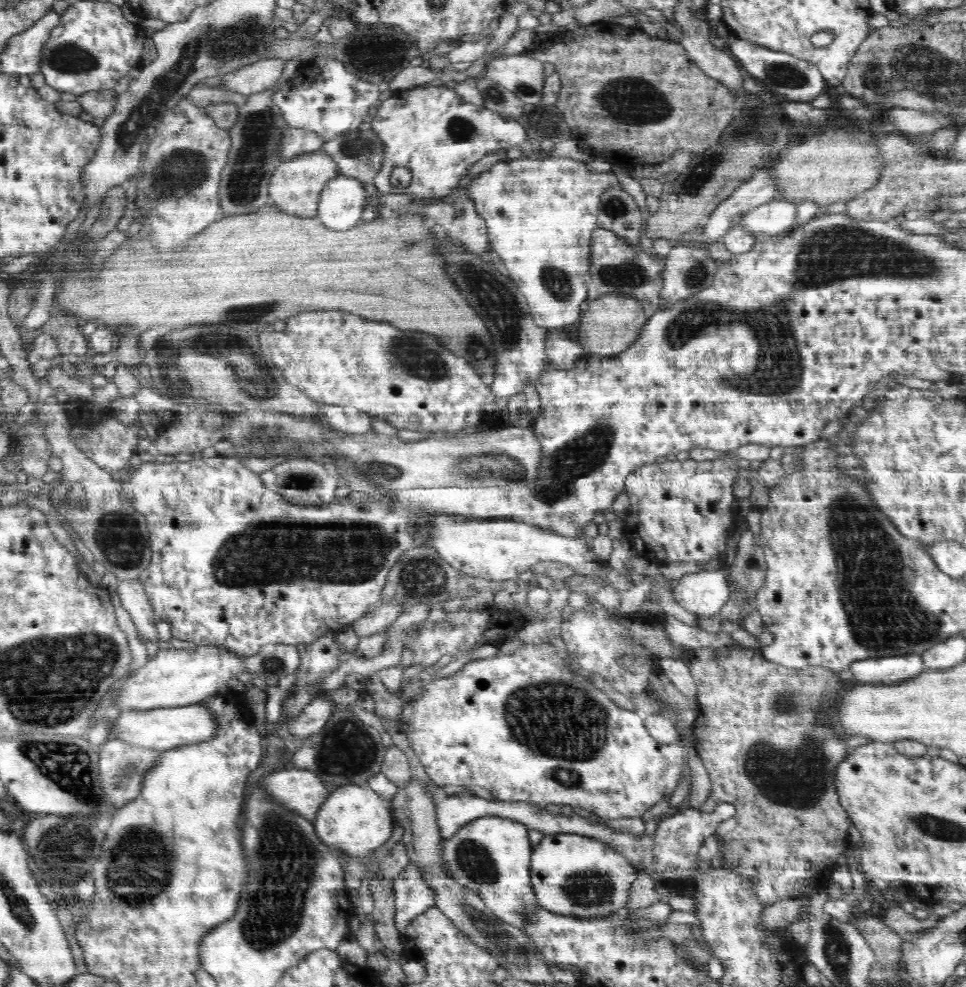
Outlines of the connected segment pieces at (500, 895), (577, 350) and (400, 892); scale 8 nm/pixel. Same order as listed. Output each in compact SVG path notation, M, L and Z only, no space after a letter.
M483 816L464 824L452 838L442 839L440 842L442 865L450 873L450 876L453 876L458 884L478 893L496 918L500 917L502 922L522 931L528 922L528 915L522 915L522 912L530 912L539 906L530 882L530 860L533 846L528 839L528 830L529 828L525 824L515 820L499 816Z
M560 328L550 329L545 342L546 358L556 369L570 369L586 354L579 342L566 336Z
M408 862L402 874L398 874L398 878L394 878L392 885L395 927L402 934L413 918L434 907L435 894L425 883L419 868L411 862Z

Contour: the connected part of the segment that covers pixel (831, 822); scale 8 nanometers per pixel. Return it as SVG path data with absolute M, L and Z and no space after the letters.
M739 644L718 651L712 649L712 647L698 648L694 650L694 656L688 660L687 666L697 687L698 716L692 726L694 747L704 761L706 770L710 775L710 781L712 781L712 794L702 805L701 811L714 812L718 807L726 805L731 807L734 813L732 817L721 822L715 832L722 844L720 857L725 860L725 866L729 868L732 874L739 874L749 880L751 892L766 907L772 906L772 904L776 904L778 900L784 900L784 898L800 898L800 895L807 894L811 896L830 879L834 869L838 868L842 862L844 853L851 846L848 840L848 828L850 828L851 819L845 808L840 805L837 790L834 786L837 766L850 754L851 750L846 749L844 740L838 736L838 732L834 732L818 714L818 712L826 712L826 708L822 708L822 706L837 705L838 690L844 688L842 686L843 680L838 679L838 673L823 667L788 669L762 657L761 647L753 649Z

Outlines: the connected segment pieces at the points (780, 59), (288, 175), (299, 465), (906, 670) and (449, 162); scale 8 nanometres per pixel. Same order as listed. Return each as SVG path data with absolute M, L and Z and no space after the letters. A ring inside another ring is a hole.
M741 39L729 46L743 73L745 75L748 74L748 78L754 76L756 82L762 82L766 86L765 89L768 92L772 90L770 93L779 100L807 103L818 95L824 94L829 88L820 70L810 62L802 61L790 54L772 51Z
M321 151L300 154L292 160L280 163L272 173L268 194L272 204L292 216L317 216L317 204L326 184L340 176L337 164Z
M294 458L265 470L259 474L266 488L277 492L284 500L292 504L328 504L334 500L337 476L330 473L320 462L308 458Z
M886 656L876 660L860 660L849 668L860 684L894 684L920 675L926 666L920 656Z
M431 84L428 88L418 86L412 89L403 89L384 100L376 108L370 118L371 130L383 144L383 161L374 179L375 187L381 194L410 194L414 198L445 197L459 186L460 180L467 177L468 168L487 154L506 150L507 148L526 142L526 129L519 121L504 119L497 113L483 108L480 105L465 102L456 94L453 86L445 87L440 84ZM394 168L408 168L412 173L410 186L404 189L394 186L390 176Z

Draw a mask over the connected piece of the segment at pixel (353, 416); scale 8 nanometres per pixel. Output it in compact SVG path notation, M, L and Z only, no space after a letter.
M322 403L319 411L323 420L334 430L348 434L364 434L372 431L372 420L369 414L354 407L341 407Z

